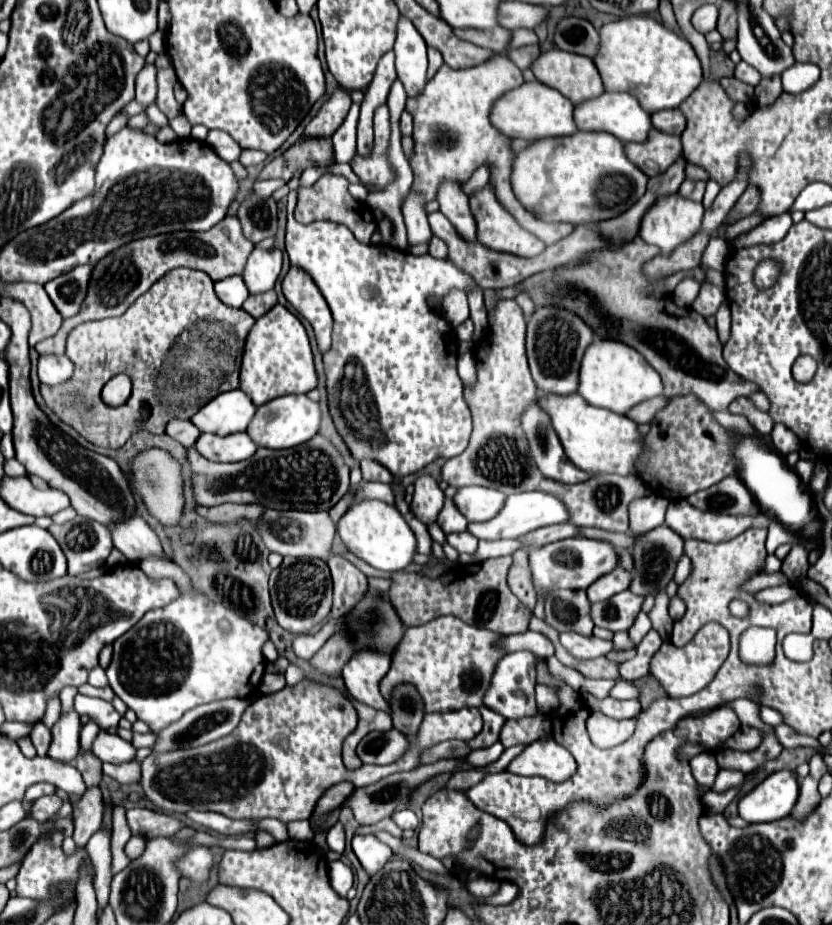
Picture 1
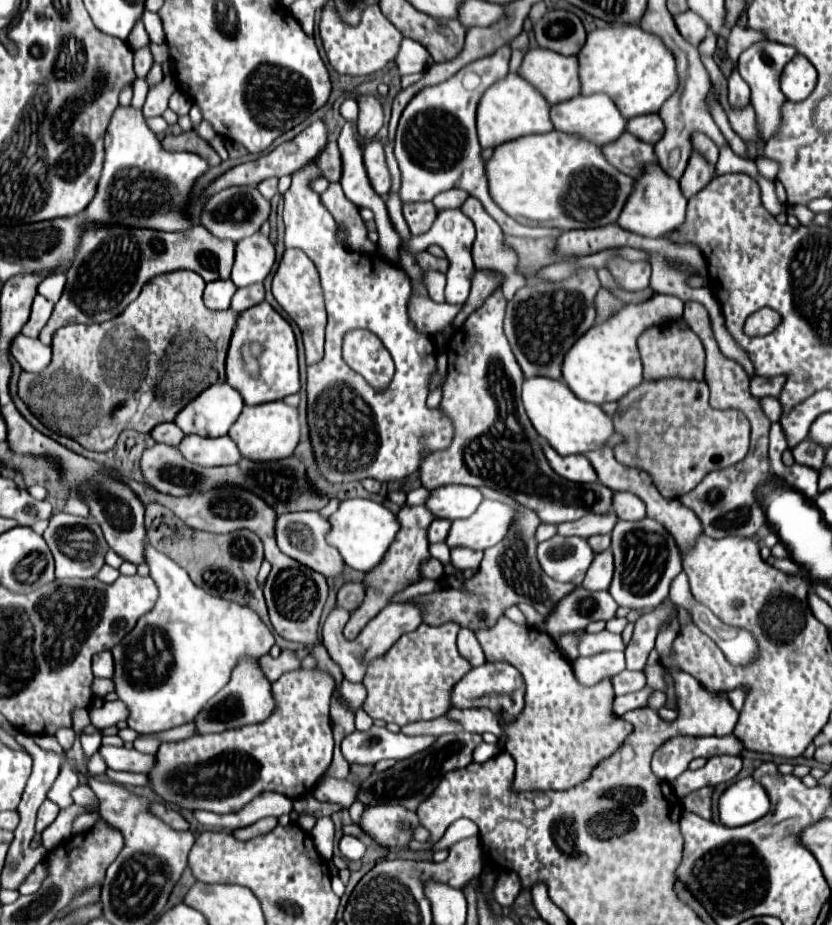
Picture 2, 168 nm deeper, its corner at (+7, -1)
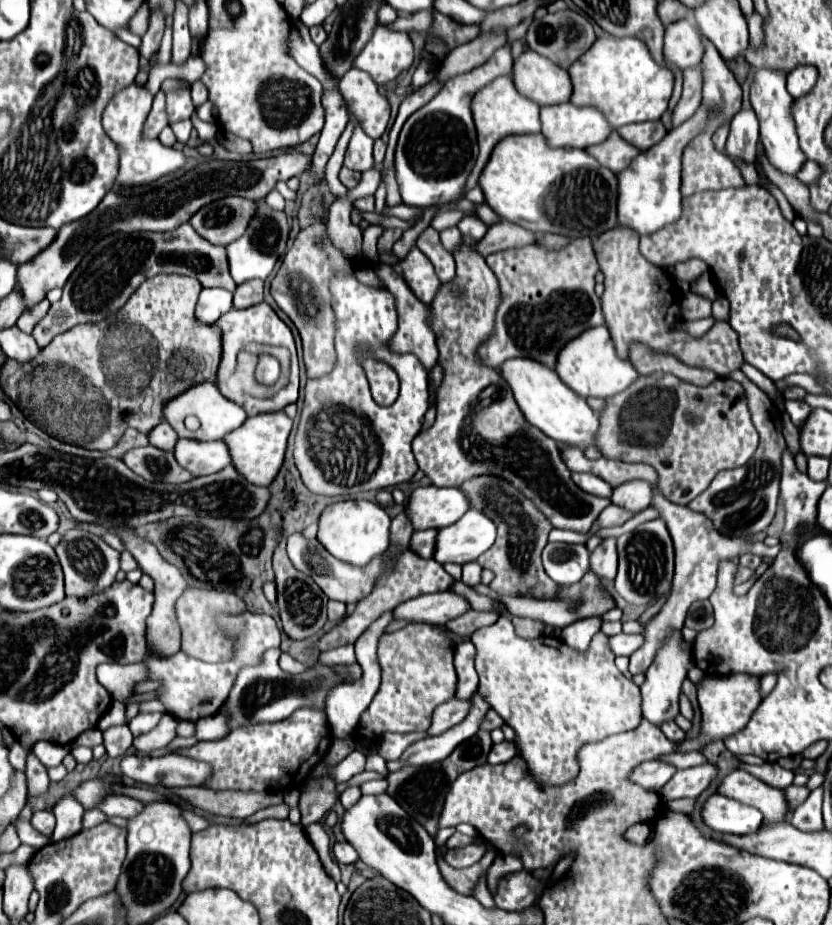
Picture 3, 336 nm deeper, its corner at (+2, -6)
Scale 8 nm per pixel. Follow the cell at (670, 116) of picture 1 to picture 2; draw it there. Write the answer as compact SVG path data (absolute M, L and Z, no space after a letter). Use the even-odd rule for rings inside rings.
M651 113L651 115L631 117L627 121L627 131L631 131L633 135L639 135L639 139L643 139L645 143L655 145L663 137L665 125L663 125L663 121L661 121L659 115Z

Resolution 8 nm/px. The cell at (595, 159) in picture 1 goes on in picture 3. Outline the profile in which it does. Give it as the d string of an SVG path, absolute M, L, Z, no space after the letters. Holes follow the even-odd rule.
M542 134L500 140L478 182L484 190L486 204L500 218L532 232L552 232L566 238L598 238L618 226L616 174L600 166L586 150L552 148Z

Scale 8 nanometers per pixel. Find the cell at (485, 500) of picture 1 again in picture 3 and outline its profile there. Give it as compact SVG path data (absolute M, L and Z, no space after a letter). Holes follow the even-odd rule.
M426 486L426 488L416 488L410 496L410 506L408 506L408 516L412 516L414 530L426 530L426 528L444 528L454 522L458 522L466 512L470 510L470 500L460 488L436 488L436 486Z

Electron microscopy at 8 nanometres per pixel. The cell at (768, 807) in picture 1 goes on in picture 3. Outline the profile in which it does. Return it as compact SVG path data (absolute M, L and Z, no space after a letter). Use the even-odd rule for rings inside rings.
M714 794L708 798L702 816L704 822L720 834L744 836L756 832L762 826L760 810L722 794Z

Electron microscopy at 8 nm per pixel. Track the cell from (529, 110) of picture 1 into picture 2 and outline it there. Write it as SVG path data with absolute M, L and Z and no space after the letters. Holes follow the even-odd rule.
M507 73L499 83L493 83L485 93L483 99L479 99L477 107L477 135L483 149L497 147L505 141L531 135L531 133L547 133L553 131L551 119L549 119L549 103L539 95L537 89L533 89L525 79L521 79L517 73Z

